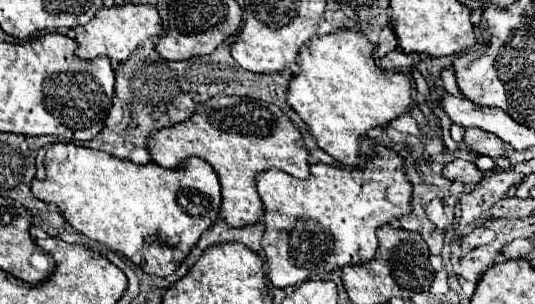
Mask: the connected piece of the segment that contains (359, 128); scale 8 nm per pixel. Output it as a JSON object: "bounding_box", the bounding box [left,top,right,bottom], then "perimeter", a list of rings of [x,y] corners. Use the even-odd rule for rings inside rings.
{"bounding_box":[288,31,412,167],"perimeter":[[[340,31],[314,37],[300,51],[300,73],[290,81],[288,103],[310,127],[316,143],[346,167],[364,163],[360,141],[370,129],[386,127],[410,111],[412,81],[404,73],[382,71],[372,57],[374,45],[360,33]]]}

